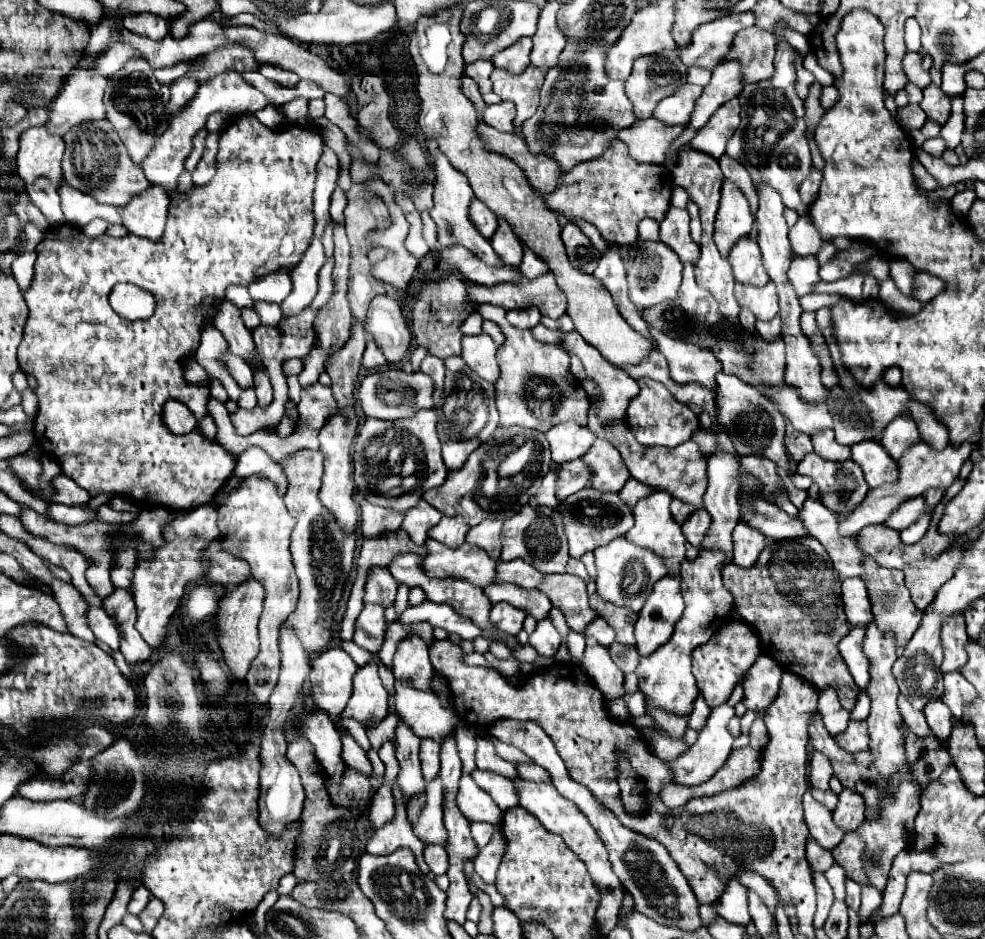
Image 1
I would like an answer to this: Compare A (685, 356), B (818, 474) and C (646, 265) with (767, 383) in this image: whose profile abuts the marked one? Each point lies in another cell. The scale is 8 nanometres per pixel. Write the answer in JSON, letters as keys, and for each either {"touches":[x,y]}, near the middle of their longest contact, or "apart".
{"A":{"touches":[688,342]},"B":"apart","C":{"touches":[672,299]}}

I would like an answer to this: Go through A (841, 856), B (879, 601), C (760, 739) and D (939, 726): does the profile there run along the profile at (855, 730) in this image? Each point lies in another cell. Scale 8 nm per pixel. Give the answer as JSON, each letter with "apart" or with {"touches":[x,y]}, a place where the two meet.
{"A":"apart","B":"apart","C":"apart","D":"apart"}

